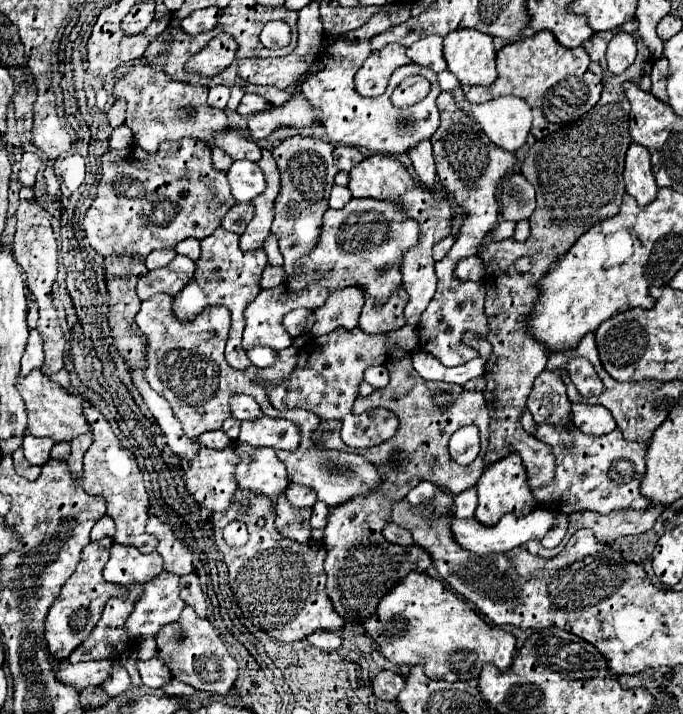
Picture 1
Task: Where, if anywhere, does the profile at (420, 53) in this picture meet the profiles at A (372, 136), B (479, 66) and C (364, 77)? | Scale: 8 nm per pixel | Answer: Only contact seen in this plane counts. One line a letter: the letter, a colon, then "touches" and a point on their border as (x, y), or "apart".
A: touches (423, 67)
B: touches (442, 53)
C: touches (407, 56)

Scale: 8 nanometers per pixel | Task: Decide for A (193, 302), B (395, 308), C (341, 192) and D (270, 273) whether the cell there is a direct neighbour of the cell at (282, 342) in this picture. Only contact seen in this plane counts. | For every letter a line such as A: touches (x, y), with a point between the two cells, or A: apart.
A: touches (243, 320)
B: touches (385, 303)
C: touches (341, 207)
D: touches (274, 286)

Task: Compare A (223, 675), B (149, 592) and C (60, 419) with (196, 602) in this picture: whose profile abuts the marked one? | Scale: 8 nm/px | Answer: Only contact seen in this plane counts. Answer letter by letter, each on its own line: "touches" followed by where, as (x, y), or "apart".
A: touches (193, 609)
B: touches (179, 592)
C: apart

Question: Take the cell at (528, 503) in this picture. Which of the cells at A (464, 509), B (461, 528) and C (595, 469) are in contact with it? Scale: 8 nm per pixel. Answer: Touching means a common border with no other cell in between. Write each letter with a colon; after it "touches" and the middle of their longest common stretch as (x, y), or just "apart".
A: touches (477, 500)
B: touches (502, 517)
C: touches (534, 498)

